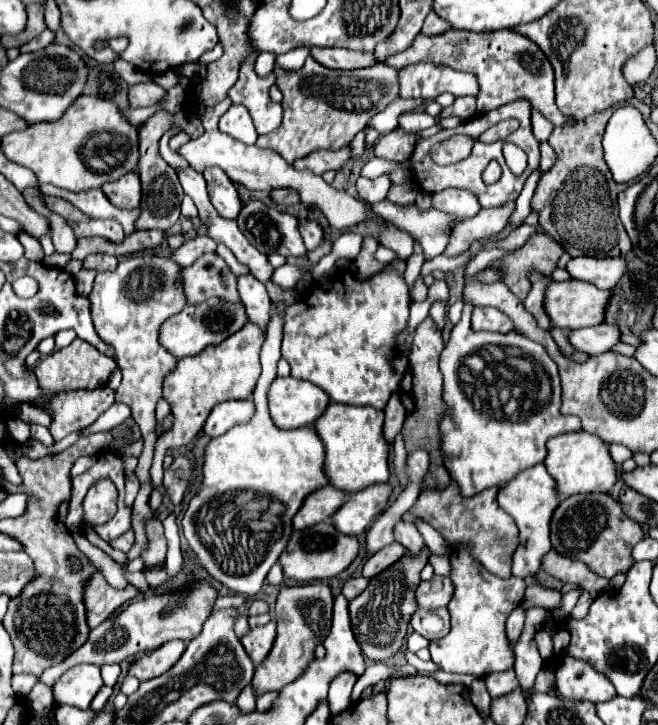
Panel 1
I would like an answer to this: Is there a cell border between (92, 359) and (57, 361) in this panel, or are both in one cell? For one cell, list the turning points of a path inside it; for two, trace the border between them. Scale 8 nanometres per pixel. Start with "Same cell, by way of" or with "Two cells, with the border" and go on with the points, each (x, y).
Same cell, by way of (58, 359)

